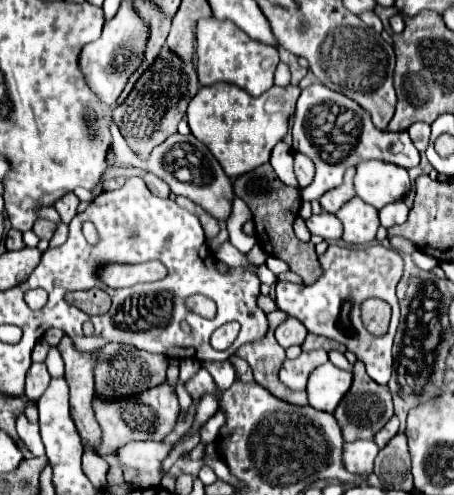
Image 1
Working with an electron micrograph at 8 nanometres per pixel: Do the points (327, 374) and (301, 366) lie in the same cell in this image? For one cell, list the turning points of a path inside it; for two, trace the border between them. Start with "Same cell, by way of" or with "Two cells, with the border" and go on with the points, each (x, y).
Two cells, with the border (305, 390), (310, 373), (314, 371), (316, 367), (319, 367), (320, 365), (327, 363), (329, 360)

